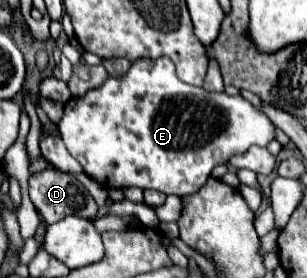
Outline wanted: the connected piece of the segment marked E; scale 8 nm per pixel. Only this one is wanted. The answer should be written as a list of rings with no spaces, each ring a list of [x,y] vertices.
[[[161,56],[157,60],[141,58],[131,64],[125,76],[109,76],[99,88],[71,98],[65,104],[59,132],[71,156],[83,166],[83,172],[107,188],[137,186],[141,190],[151,188],[163,194],[189,196],[199,192],[211,170],[227,164],[233,154],[243,154],[249,146],[267,146],[273,140],[275,126],[241,96],[211,94],[203,88],[183,84],[175,74],[171,58]]]

